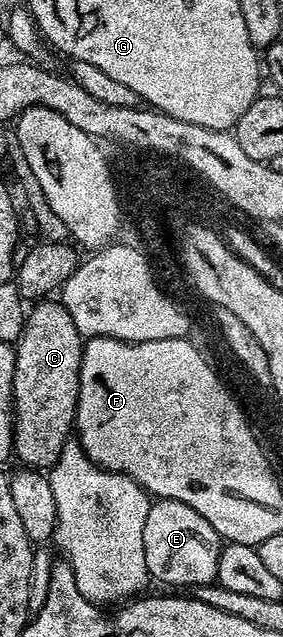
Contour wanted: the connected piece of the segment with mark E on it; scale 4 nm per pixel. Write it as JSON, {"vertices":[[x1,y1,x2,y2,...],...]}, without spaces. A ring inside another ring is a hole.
{"vertices":[[156,499,150,513,146,513,142,549,146,549,146,569,155,582,157,579,160,583,169,583,172,589,191,589,216,582,221,546,222,540,214,525,210,525,198,509,182,505,182,501]]}

